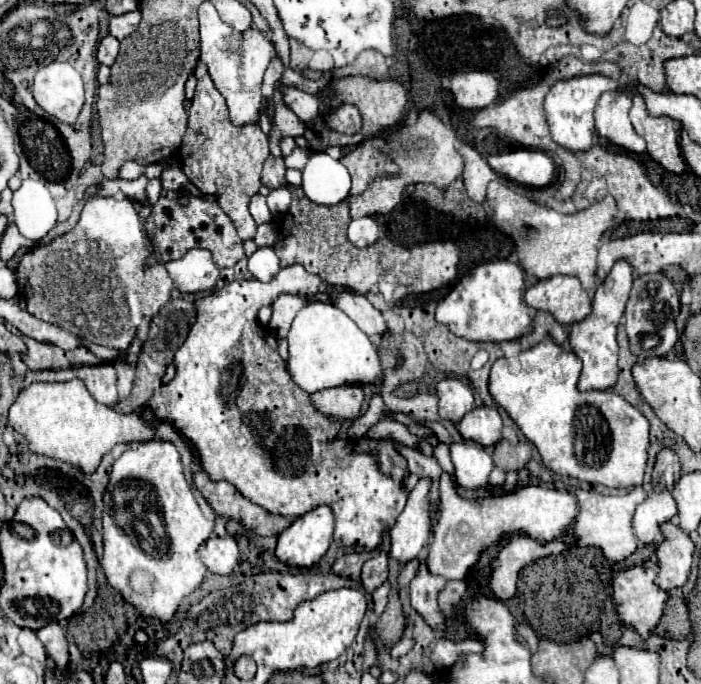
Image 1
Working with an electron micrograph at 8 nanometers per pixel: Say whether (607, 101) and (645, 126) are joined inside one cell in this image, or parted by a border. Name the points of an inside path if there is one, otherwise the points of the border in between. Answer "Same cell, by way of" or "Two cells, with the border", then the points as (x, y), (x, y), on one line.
Two cells, with the border (632, 94), (633, 104), (631, 111), (629, 111), (629, 117), (636, 134), (639, 134), (646, 141), (647, 151)

